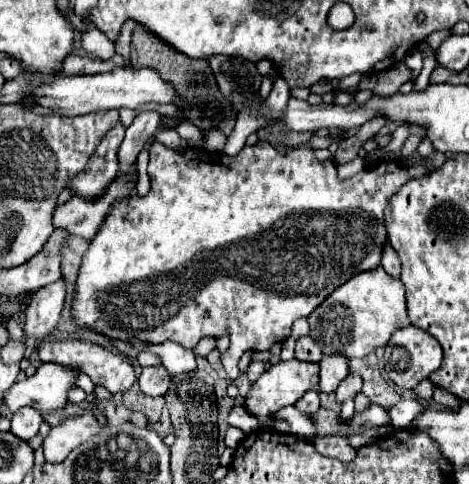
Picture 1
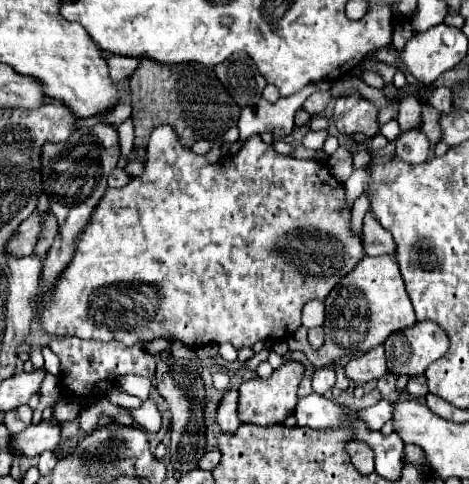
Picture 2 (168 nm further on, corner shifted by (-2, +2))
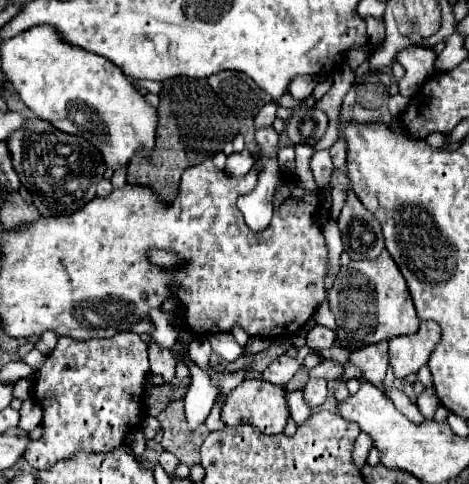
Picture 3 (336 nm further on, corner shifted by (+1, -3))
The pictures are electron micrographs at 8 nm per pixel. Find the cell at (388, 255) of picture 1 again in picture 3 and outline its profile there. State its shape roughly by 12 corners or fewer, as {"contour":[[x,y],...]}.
{"contour":[[351,190],[339,214],[343,250],[371,260],[385,248],[379,222]]}

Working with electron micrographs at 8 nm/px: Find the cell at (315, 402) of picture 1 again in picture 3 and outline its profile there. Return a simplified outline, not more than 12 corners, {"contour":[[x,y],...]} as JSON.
{"contour":[[299,368],[287,382],[287,388],[301,390],[307,380],[307,368]]}

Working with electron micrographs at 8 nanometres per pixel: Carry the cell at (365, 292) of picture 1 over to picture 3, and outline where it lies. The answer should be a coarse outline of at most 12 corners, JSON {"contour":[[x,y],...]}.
{"contour":[[387,250],[341,266],[329,294],[349,350],[415,334]]}

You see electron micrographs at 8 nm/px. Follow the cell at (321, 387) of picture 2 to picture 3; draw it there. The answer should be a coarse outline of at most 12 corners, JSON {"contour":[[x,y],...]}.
{"contour":[[311,378],[303,388],[307,406],[321,406],[327,398],[327,382]]}

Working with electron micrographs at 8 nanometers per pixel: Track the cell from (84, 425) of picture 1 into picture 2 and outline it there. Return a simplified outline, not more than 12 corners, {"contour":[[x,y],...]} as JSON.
{"contour":[[40,421],[12,435],[16,453],[34,457],[60,445],[60,423]]}

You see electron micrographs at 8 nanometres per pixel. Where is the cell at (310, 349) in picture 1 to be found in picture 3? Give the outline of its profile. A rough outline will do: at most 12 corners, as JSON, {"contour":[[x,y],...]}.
{"contour":[[315,326],[307,334],[307,346],[313,352],[331,348],[333,330]]}

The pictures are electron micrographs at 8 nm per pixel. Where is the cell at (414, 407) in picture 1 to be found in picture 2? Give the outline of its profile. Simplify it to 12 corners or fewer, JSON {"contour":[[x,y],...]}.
{"contour":[[382,399],[362,409],[368,427],[380,429],[392,417],[392,403]]}

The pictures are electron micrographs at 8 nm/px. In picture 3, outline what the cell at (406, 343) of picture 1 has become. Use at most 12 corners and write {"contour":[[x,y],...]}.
{"contour":[[439,324],[389,340],[397,378],[417,374],[439,340]]}

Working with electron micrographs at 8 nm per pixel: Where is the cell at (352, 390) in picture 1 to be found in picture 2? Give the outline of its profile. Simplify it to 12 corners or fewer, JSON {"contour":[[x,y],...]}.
{"contour":[[374,347],[344,367],[354,385],[388,373],[384,347]]}

